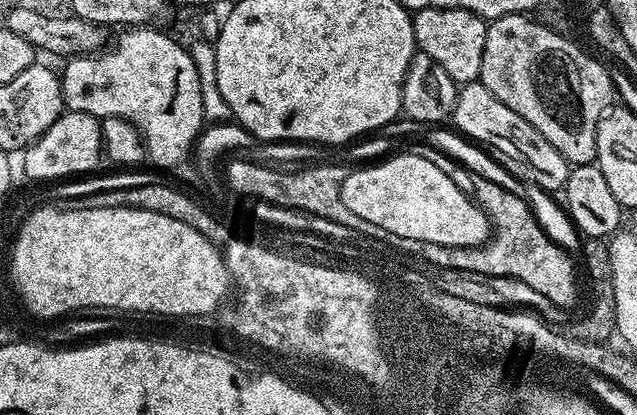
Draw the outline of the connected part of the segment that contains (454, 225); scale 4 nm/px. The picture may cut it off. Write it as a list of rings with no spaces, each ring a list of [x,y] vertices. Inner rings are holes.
[[[419,153],[395,155],[381,158],[371,165],[357,166],[357,171],[349,170],[342,185],[342,201],[346,201],[350,213],[358,213],[358,217],[370,221],[370,225],[378,225],[413,244],[426,241],[443,247],[483,247],[488,242],[492,224],[473,196],[462,193],[462,189],[458,189],[458,185],[454,185],[454,181],[450,181],[450,177],[446,177],[438,165],[430,165],[430,161],[426,161],[426,157]]]

